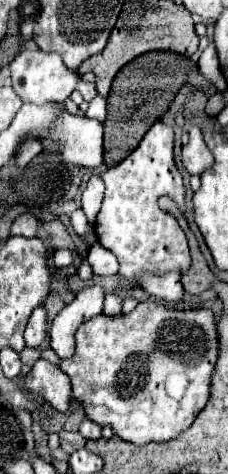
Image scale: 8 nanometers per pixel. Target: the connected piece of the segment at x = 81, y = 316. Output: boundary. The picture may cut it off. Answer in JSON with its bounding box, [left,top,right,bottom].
[51,284,103,360]

